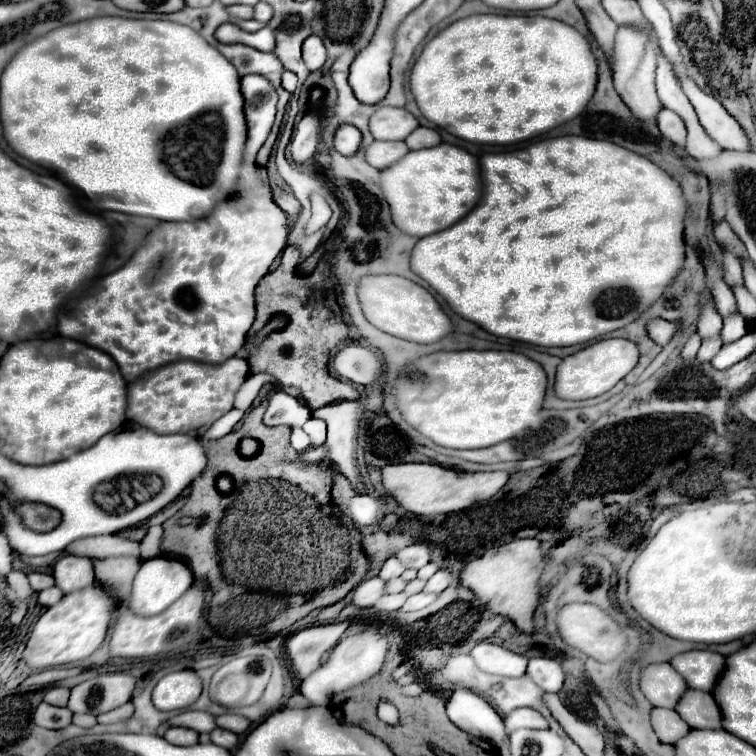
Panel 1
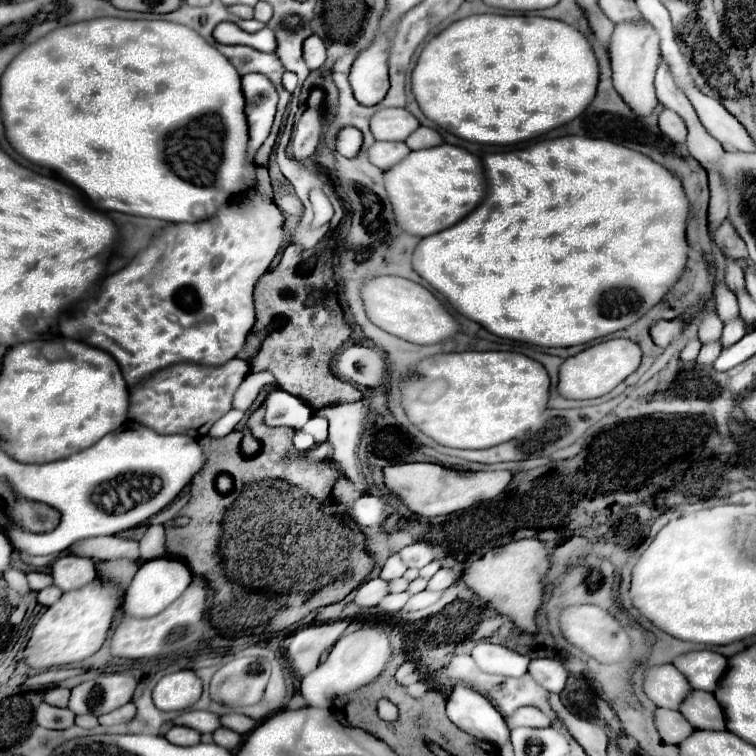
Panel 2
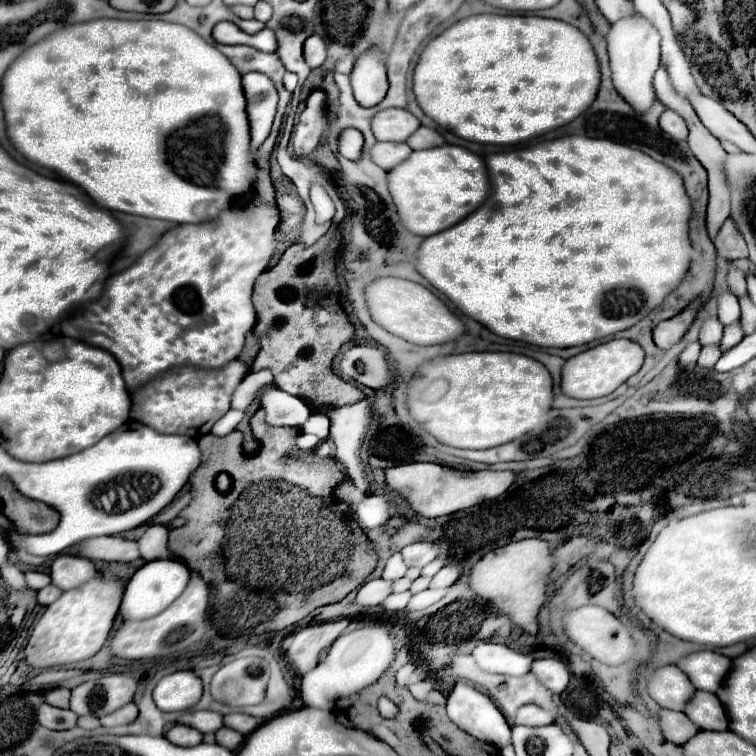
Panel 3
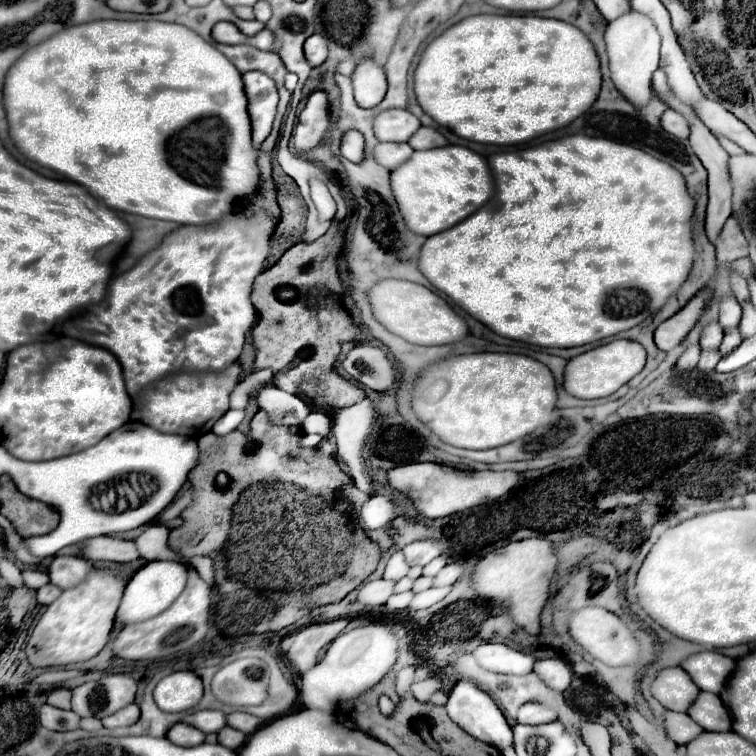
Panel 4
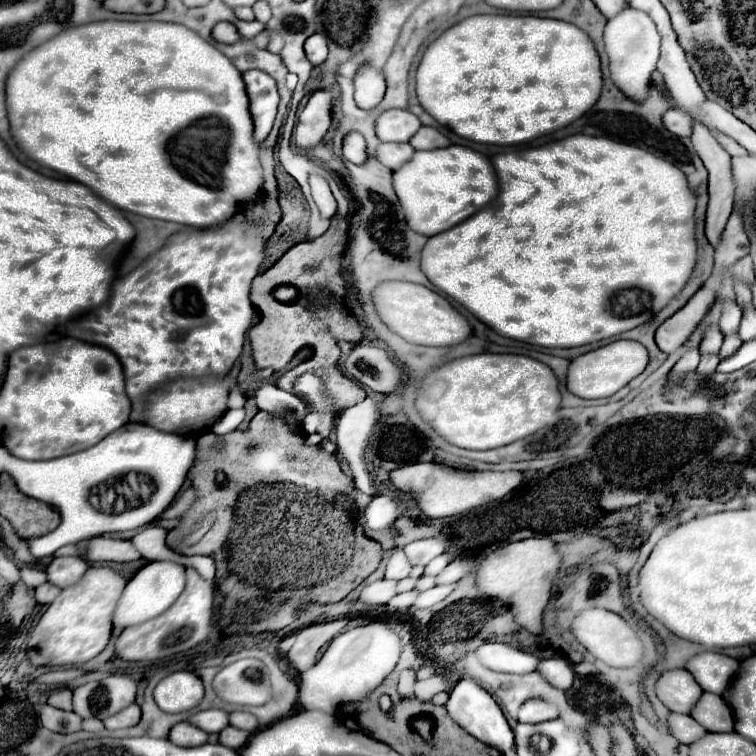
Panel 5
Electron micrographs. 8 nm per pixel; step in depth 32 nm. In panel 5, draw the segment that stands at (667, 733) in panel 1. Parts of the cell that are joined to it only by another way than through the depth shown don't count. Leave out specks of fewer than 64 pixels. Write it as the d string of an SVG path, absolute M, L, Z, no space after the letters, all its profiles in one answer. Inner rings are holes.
M670 714L668 722L670 722L670 732L672 732L682 744L694 744L696 740L700 740L702 736L708 734L708 730L706 730L702 724L696 724L696 720L692 720L692 716Z

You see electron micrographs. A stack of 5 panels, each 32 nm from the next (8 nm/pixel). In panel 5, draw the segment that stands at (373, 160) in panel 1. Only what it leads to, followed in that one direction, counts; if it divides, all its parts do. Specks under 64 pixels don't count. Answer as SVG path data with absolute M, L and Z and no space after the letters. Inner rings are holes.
M380 144L378 146L378 160L388 166L390 170L400 168L414 156L414 148L410 144Z

